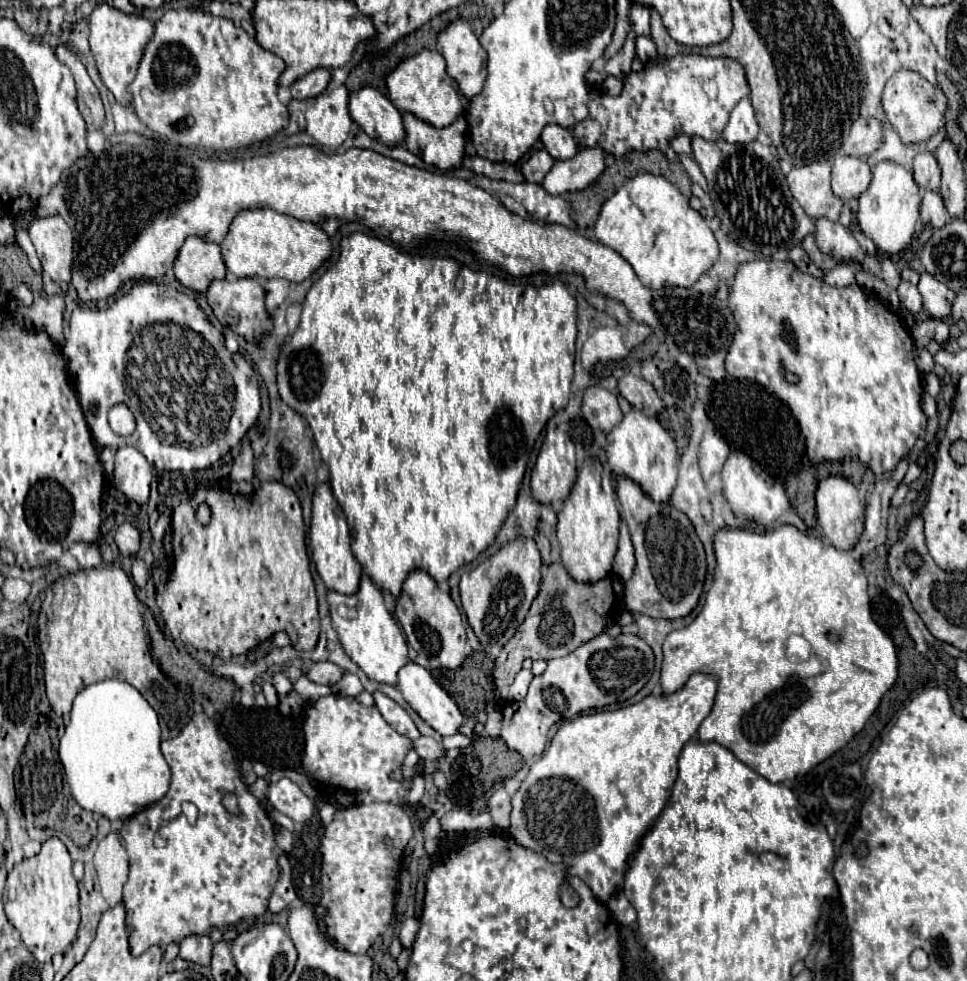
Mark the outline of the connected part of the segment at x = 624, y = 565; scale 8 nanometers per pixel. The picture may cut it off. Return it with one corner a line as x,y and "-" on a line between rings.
621,523
621,537
619,537
619,549
613,561
613,571
619,577
631,577
635,567
635,557
633,557
633,545
631,545
631,537
627,531
627,525

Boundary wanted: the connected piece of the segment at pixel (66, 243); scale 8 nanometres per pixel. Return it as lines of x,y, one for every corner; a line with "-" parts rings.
39,217
29,225
27,233
37,249
43,273
57,283
69,283
73,263
73,235
63,217

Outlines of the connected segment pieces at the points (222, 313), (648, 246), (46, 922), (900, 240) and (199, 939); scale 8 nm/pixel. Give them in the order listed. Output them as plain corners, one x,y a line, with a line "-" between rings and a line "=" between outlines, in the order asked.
215,279
211,281
205,295
215,317
221,321
223,327
233,329
235,333
243,335
247,341
259,341
265,335
265,329
261,325
261,321
267,317
263,301
265,293
255,279
=
639,173
607,199
595,223
595,237
615,249
647,289
663,289
667,285
693,287
719,257
713,231
691,209
689,199
663,175
651,173
=
47,839
39,855
21,861
9,873
5,915
39,963
49,963
57,953
65,953
75,943
79,931
79,891
71,873
71,857
59,839
=
881,161
873,169
873,179
869,189
859,197
859,211
857,219
861,225
861,233
871,237
873,243
889,253
901,253
913,239
915,225
919,221
919,205
921,205
921,191
913,179
913,171
899,163
=
189,935
187,939
183,939
179,943
179,947
181,947
181,951
179,951
181,959
201,963
201,965
209,965
213,943
207,935

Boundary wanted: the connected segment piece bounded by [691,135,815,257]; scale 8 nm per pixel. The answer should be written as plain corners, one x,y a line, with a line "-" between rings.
697,135
691,137
691,147
693,147
693,157
699,163
703,175
707,177
709,183
709,195
715,207
715,213
731,233
731,237
745,249
759,251
765,257
771,257
773,253
781,249
791,249
799,245
807,235
815,233
815,223
811,217
805,215
805,211
799,207
795,197
791,195
787,187
787,179
779,167
777,157
771,155
771,147
763,145
759,141
751,143
727,143
725,139
719,141
705,141
699,139

